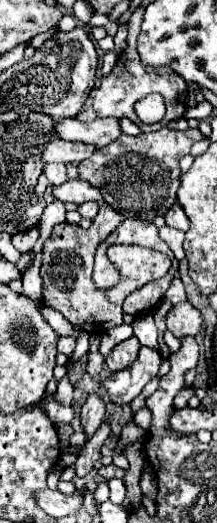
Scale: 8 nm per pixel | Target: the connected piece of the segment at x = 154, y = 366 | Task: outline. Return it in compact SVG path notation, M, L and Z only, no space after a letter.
M143 347L133 365L129 365L123 371L115 371L101 381L107 401L121 407L129 405L143 391L143 387L157 375L161 365L159 361L161 357L153 349Z

